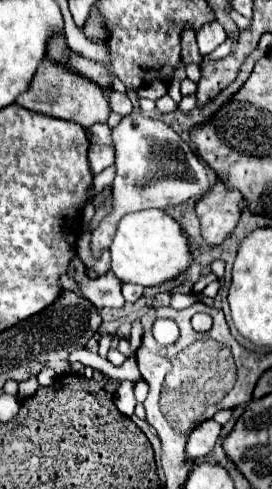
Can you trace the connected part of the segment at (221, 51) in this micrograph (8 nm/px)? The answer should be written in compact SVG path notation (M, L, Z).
M228 36L227 40L223 44L217 47L209 55L203 57L202 64L204 64L204 62L218 60L220 59L220 57L224 58L225 56L227 56L231 52L231 44L232 44L232 38Z

